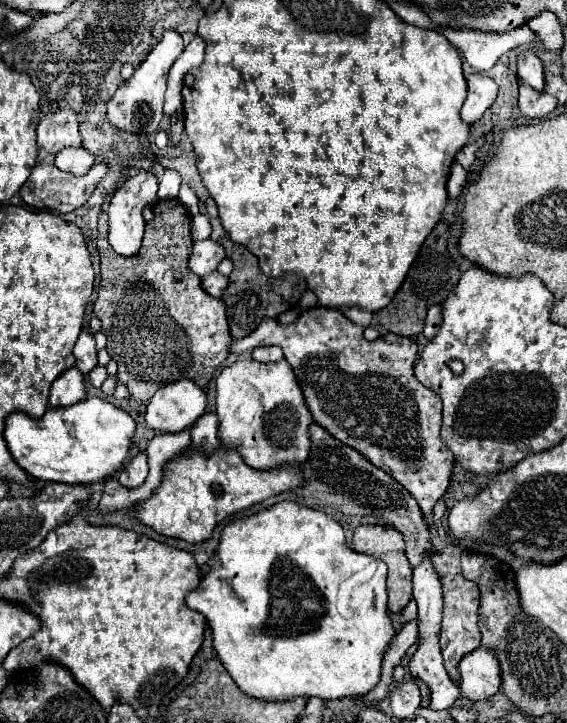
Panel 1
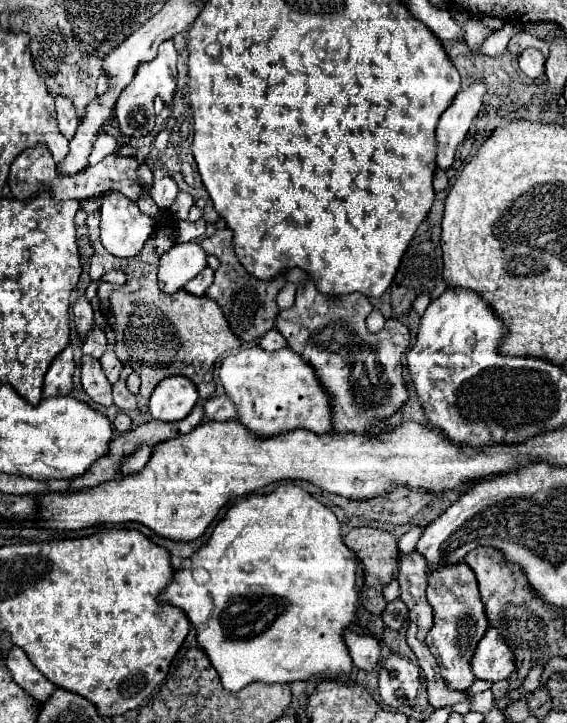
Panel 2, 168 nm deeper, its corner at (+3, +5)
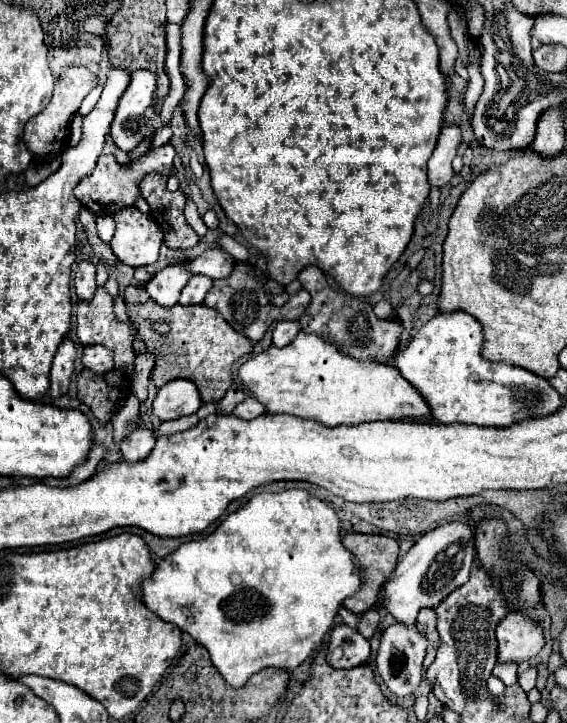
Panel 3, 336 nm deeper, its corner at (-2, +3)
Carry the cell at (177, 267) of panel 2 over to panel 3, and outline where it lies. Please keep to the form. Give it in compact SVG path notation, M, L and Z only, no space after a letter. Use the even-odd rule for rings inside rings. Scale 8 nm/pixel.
M180 257L178 261L166 265L162 271L158 271L154 275L154 279L148 281L146 291L150 293L150 297L156 303L160 303L164 307L170 307L170 305L178 303L180 291L184 289L184 285L188 283L190 277L192 275L188 271L188 259Z

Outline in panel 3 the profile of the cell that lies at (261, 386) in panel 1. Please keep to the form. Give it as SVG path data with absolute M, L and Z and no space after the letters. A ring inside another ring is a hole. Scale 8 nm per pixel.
M298 333L286 347L270 347L238 367L246 391L266 407L266 415L292 415L320 421L328 427L358 425L378 419L428 415L422 395L392 365L364 363L340 353L318 335Z

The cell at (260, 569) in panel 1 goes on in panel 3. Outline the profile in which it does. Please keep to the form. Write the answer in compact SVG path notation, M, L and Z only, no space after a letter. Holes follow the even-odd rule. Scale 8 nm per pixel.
M286 489L282 493L268 493L268 491L256 493L244 507L230 513L214 533L210 533L208 537L194 539L194 541L188 541L188 543L180 545L174 553L170 553L166 559L162 559L156 565L154 575L148 581L142 583L142 601L162 621L170 621L170 623L178 625L182 631L190 633L200 645L204 645L208 649L208 653L212 655L210 659L212 659L214 667L220 671L220 675L224 677L224 681L230 687L240 689L242 685L246 685L246 681L254 673L258 673L262 669L274 667L274 669L294 671L306 659L316 655L318 649L322 647L324 637L330 633L330 629L334 625L334 619L338 615L338 609L340 609L342 601L346 597L352 597L352 593L358 593L360 585L362 585L362 581L360 581L358 569L352 561L352 553L342 545L342 539L340 539L340 519L336 515L336 511L328 503L312 497L304 489Z

